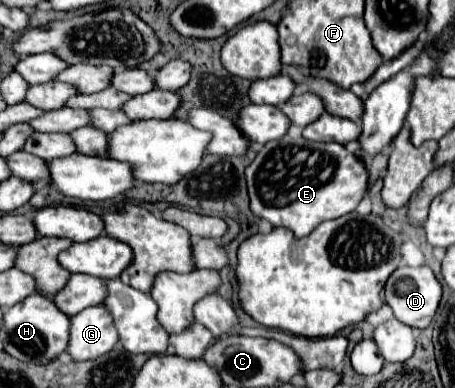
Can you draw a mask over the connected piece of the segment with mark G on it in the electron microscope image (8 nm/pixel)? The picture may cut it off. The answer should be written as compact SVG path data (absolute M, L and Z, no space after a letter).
M94 305L72 317L66 351L74 361L88 361L108 353L118 343L112 315L104 305Z

